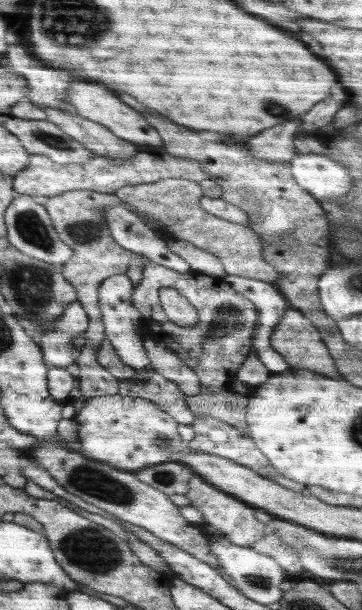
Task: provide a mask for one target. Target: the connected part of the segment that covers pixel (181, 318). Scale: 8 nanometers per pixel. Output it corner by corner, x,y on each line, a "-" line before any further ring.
163,287
160,288
159,296
165,314
172,323
180,327
192,327
198,323
197,309
178,290

